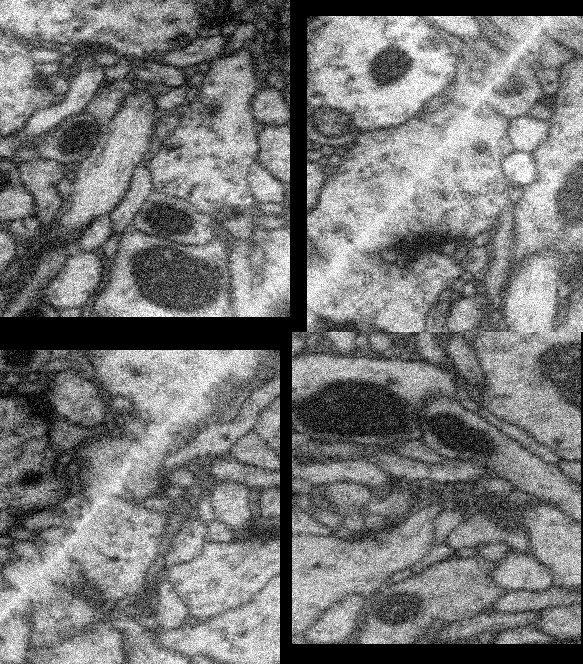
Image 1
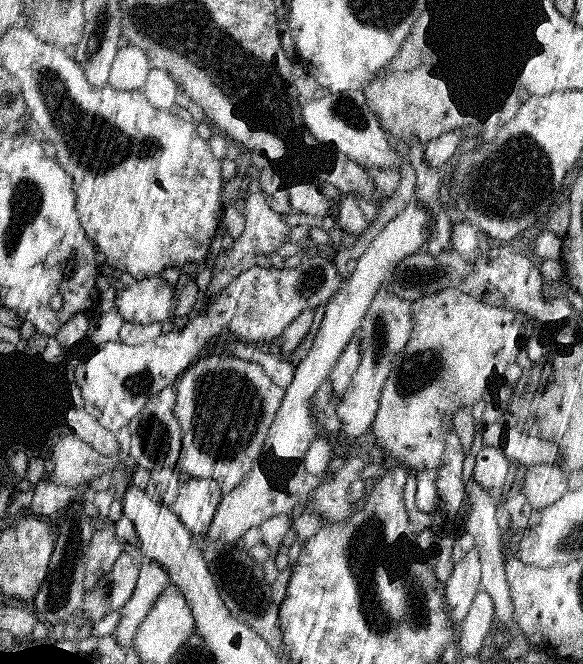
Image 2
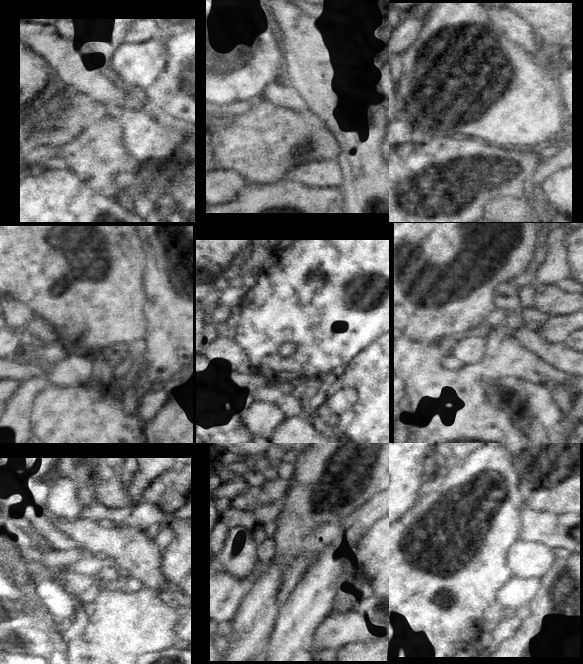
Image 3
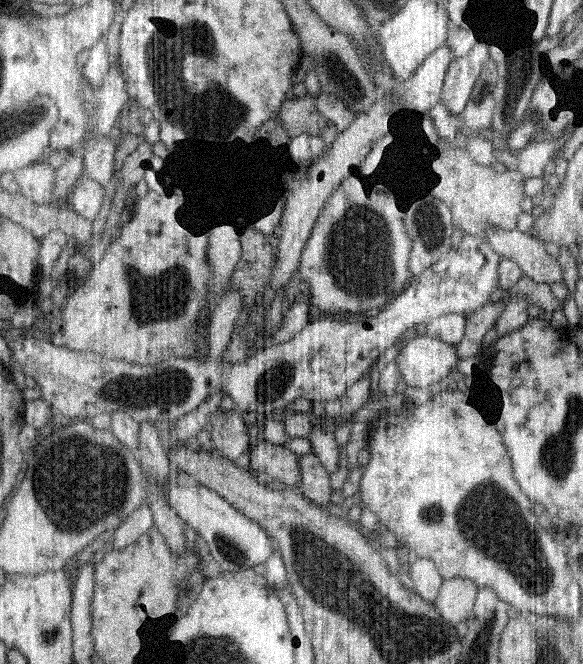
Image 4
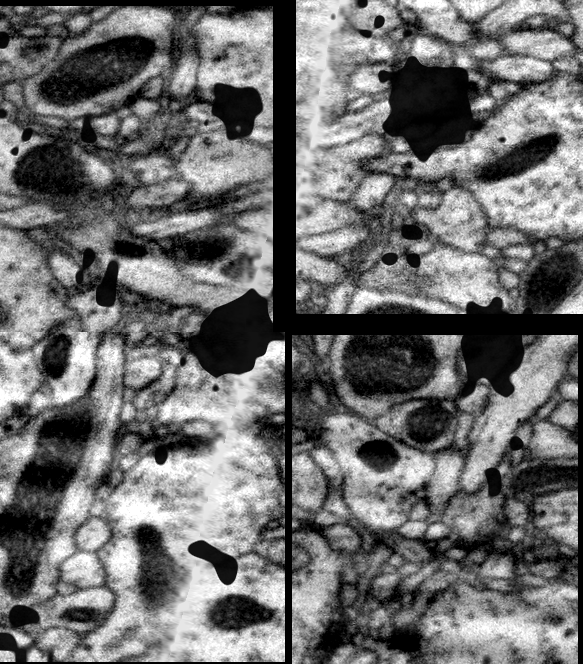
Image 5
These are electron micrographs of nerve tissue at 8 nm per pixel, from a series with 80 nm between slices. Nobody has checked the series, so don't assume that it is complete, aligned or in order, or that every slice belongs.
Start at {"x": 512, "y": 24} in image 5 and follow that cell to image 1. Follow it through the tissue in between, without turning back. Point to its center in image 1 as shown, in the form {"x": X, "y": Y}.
{"x": 14, "y": 650}

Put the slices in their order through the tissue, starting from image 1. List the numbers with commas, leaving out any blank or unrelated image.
1, 5, 2, 4, 3

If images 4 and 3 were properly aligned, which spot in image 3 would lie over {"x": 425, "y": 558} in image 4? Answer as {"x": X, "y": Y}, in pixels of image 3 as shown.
{"x": 489, "y": 598}

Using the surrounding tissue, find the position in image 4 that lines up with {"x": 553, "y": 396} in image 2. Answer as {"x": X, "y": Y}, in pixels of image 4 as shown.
{"x": 29, "y": 271}

